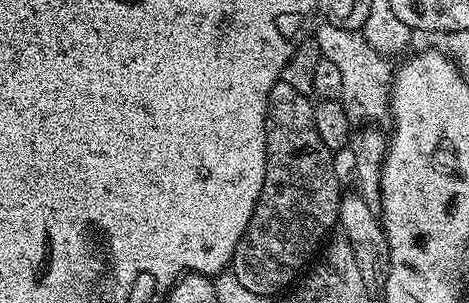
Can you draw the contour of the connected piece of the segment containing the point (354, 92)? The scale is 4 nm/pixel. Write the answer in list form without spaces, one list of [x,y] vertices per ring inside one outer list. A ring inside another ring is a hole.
[[[323,21],[316,31],[316,37],[322,57],[332,60],[343,77],[341,102],[346,107],[351,123],[378,124],[380,120],[389,117],[389,101],[378,90],[370,90],[370,81],[374,78],[374,70],[378,70],[384,62],[383,55],[379,54],[366,42],[363,33],[357,30],[338,28],[330,22]]]

